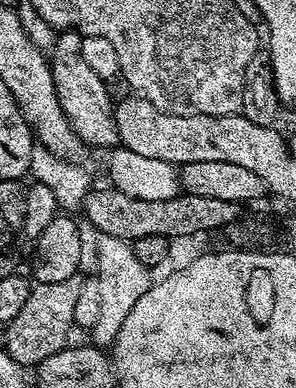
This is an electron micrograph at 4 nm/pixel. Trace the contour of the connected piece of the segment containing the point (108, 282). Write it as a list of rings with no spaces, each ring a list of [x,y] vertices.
[[[91,225],[81,226],[80,233],[83,242],[89,246],[91,244],[100,247],[98,278],[101,285],[101,315],[90,333],[93,334],[91,342],[95,346],[108,349],[115,344],[117,333],[121,331],[126,316],[133,309],[135,302],[152,287],[154,276],[151,268],[142,265],[134,256],[131,244],[127,240],[111,237]]]

